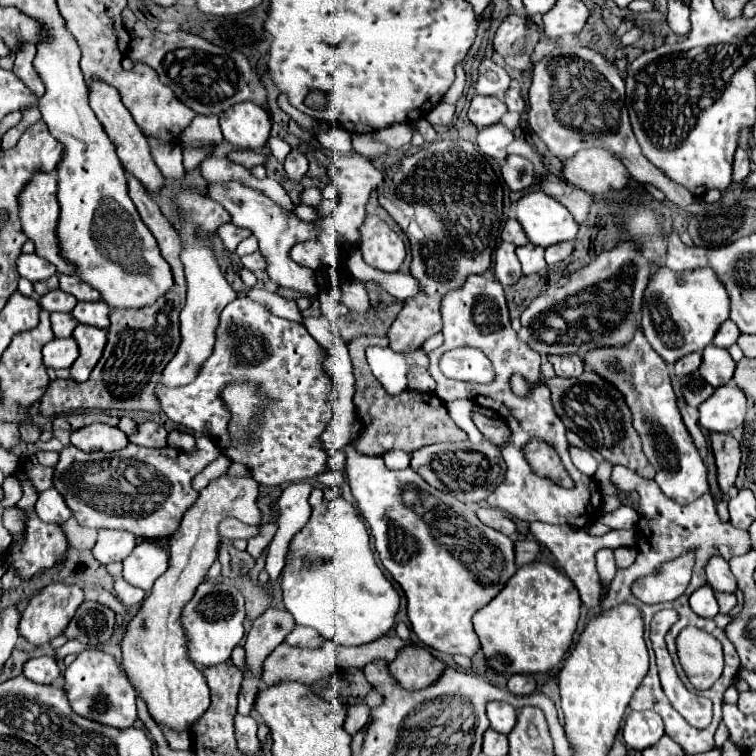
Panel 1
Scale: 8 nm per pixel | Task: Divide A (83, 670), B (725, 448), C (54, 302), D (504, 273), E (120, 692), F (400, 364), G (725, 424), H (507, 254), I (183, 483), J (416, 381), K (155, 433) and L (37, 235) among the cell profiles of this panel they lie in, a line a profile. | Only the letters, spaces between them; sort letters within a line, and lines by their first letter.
A E
B
C
D H
F
G
I
J
K
L

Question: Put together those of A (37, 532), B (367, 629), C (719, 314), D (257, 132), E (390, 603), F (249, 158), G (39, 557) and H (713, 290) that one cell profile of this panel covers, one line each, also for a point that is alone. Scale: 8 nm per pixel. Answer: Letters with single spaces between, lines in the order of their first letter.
A G
B E
C H
D
F

